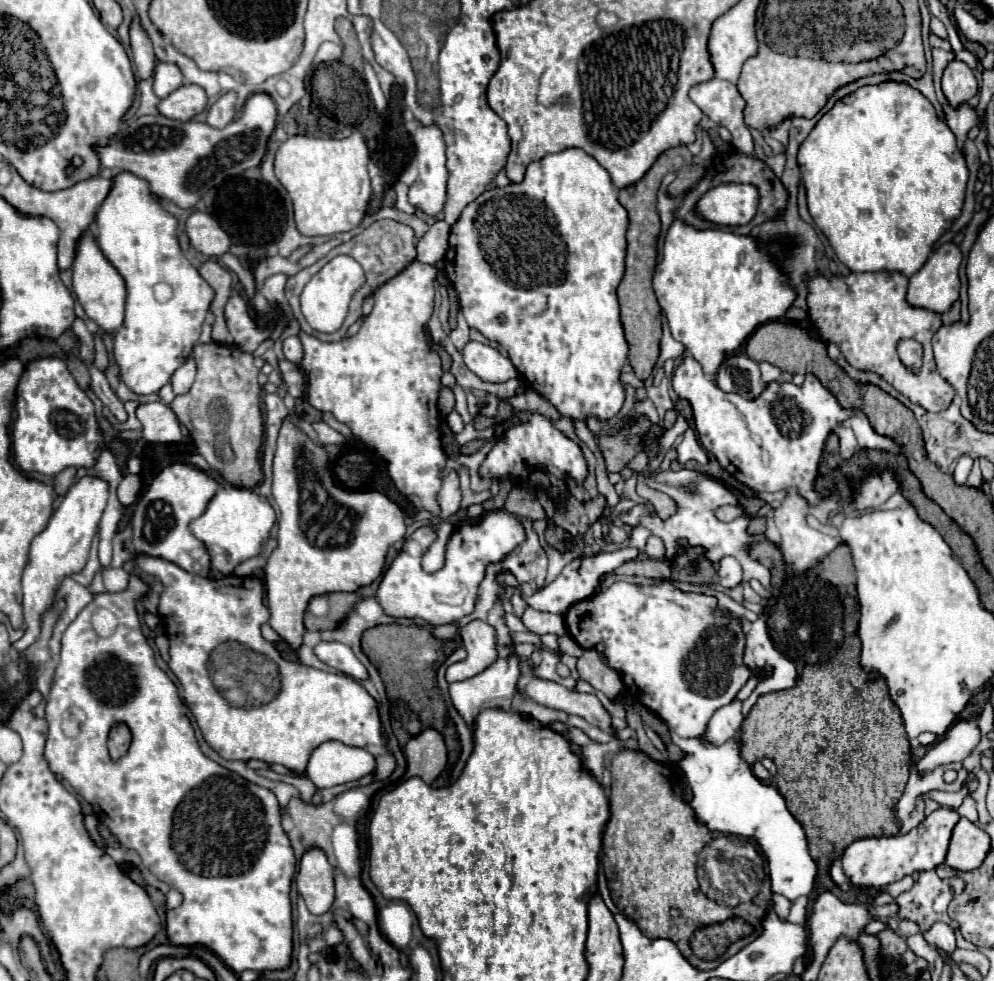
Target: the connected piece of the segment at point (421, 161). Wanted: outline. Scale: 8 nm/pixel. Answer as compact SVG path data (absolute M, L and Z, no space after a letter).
M417 126L415 132L415 161L419 168L419 176L415 180L415 184L409 188L408 200L419 208L421 212L425 212L427 216L437 216L443 208L445 208L445 200L447 200L447 166L445 166L445 142L441 136L441 130L437 126Z

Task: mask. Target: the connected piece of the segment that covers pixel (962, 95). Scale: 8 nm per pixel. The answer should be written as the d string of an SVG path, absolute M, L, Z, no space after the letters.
M955 58L947 64L943 94L953 108L959 108L977 94L977 80L973 76L973 70L965 62Z

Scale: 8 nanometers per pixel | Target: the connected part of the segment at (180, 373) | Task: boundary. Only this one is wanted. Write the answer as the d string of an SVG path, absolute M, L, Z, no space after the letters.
M189 354L187 360L185 360L185 364L181 364L181 366L175 370L175 374L171 376L173 392L175 392L175 394L185 394L185 392L189 392L193 380L195 380L195 360L193 360L193 356Z

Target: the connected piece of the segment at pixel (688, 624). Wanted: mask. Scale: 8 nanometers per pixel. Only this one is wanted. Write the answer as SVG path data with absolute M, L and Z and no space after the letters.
M615 582L613 586L609 586L605 592L599 592L599 594L593 594L581 602L577 602L575 606L569 608L569 612L565 614L565 622L567 622L567 630L569 634L577 640L579 646L583 648L593 648L597 646L599 642L605 644L603 648L603 656L609 658L609 666L613 666L629 696L641 704L645 704L649 710L653 710L655 714L661 716L661 720L673 730L677 732L681 738L703 738L705 736L705 728L707 728L707 722L711 720L711 716L725 704L729 704L737 692L743 688L743 684L747 682L751 670L745 666L743 662L743 650L745 650L745 634L741 630L741 624L731 618L731 616L713 616L713 608L715 608L715 600L711 596L701 596L701 594L685 594L685 592L679 592L677 588L673 588L669 582L663 582L659 586L635 586L635 584L627 584L627 582Z

